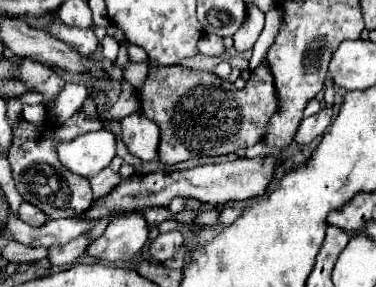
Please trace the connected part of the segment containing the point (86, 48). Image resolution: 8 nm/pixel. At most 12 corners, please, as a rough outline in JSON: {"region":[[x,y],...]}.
{"region":[[60,20],[50,26],[52,36],[90,56],[98,48],[92,28],[70,28]]}

